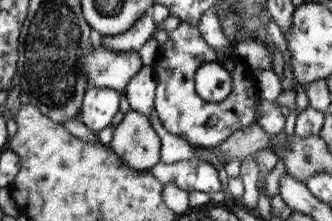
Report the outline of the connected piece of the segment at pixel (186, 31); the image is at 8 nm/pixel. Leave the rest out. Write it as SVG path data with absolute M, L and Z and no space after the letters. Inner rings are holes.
M180 22L178 27L173 29L167 35L167 40L158 45L157 56L158 61L153 61L152 63L156 80L153 108L157 113L163 129L167 133L186 140L191 146L198 146L200 149L206 149L225 141L234 131L241 130L247 125L255 123L255 116L257 115L256 100L259 98L257 87L255 86L255 78L247 68L235 67L230 61L228 61L228 56L222 58L219 54L216 54L215 51L212 51L200 37L197 28L190 24ZM210 62L216 62L223 65L231 79L230 93L226 98L219 102L204 101L194 89L194 72L203 63Z

